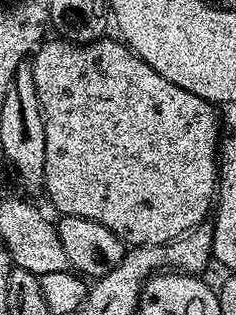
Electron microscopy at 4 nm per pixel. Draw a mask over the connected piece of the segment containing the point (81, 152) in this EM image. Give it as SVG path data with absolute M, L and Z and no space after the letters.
M106 35L89 44L75 44L66 39L57 39L58 41L46 39L37 46L36 52L33 54L35 87L46 126L44 193L50 196L50 201L59 209L59 214L92 219L96 223L108 227L108 231L112 231L127 246L164 245L168 241L175 241L181 233L186 233L203 224L211 212L218 184L218 156L220 153L218 117L220 121L220 113L219 110L218 113L214 110L217 108L211 102L204 100L200 95L196 95L192 91L184 91L184 87L176 87L176 83L164 79L164 75L160 75L160 71L148 67L148 63L144 63L144 59L137 57L129 45L111 37Z

